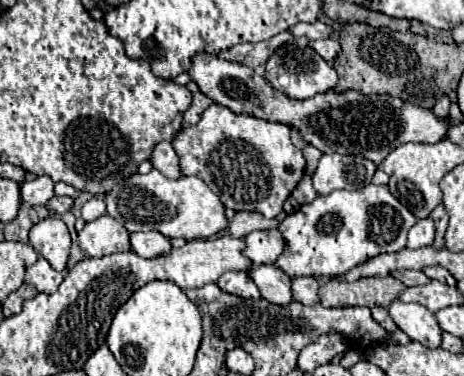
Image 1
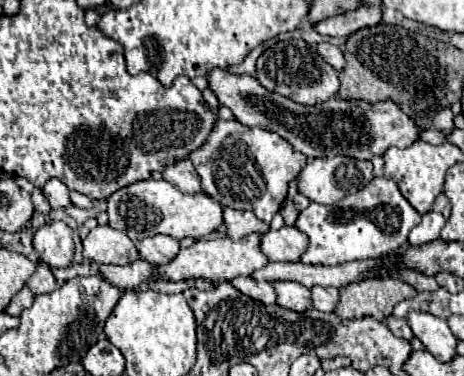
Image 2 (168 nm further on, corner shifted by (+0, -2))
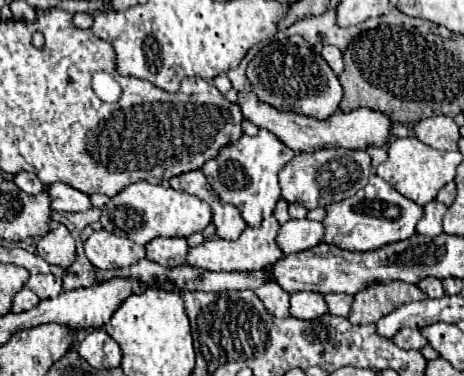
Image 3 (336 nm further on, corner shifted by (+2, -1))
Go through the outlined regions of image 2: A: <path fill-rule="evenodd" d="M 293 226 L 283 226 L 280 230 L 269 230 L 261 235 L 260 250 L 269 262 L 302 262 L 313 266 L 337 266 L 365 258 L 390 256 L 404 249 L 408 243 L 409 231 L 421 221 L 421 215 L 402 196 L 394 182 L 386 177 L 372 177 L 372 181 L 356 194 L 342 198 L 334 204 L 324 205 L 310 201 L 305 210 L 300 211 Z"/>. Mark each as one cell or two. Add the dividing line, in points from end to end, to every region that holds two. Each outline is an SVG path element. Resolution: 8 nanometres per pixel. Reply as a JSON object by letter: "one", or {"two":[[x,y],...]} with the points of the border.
{"A":{"two":[[293,226],[297,227],[307,238],[307,245],[299,258],[300,260]]}}

